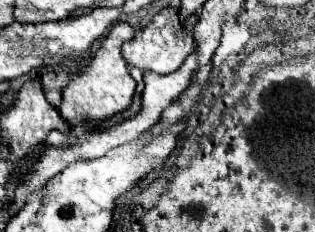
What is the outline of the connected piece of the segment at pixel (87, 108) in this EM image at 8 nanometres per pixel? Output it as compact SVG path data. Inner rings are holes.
M124 22L114 24L110 34L102 42L102 48L94 54L92 62L78 76L74 76L74 80L64 88L60 116L68 124L98 124L124 112L130 106L136 82L130 76L120 50L122 50L122 44L132 38L132 34L134 34L132 26Z

